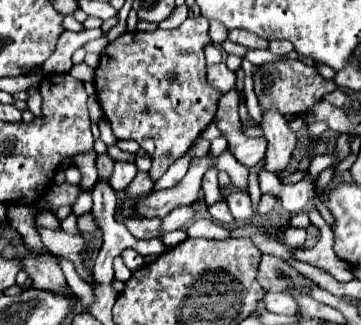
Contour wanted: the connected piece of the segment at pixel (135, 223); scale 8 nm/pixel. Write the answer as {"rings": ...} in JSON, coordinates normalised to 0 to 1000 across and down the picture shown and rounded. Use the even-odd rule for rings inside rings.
{"rings":[[[355,665],[338,677],[338,689],[355,702],[355,714],[371,732],[443,732],[443,671],[371,671]]]}

